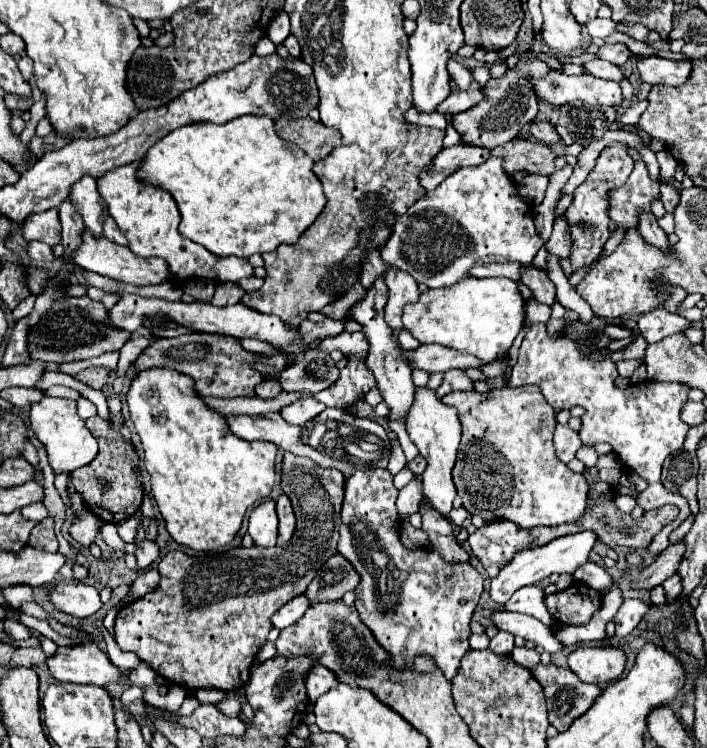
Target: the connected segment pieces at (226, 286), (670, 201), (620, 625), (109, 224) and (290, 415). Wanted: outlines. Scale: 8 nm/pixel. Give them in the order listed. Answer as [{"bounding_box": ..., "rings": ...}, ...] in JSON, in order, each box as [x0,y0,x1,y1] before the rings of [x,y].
[{"bounding_box":[212,282,244,306],"rings":[[[222,282],[222,284],[216,284],[216,294],[212,298],[212,304],[214,306],[238,304],[242,296],[244,296],[244,290],[236,282]]]},{"bounding_box":[660,184,678,212],"rings":[[[660,184],[660,198],[662,198],[662,202],[664,202],[664,208],[668,210],[668,212],[672,212],[674,210],[674,206],[678,204],[678,190],[674,188],[674,184]]]},{"bounding_box":[614,598,650,638],"rings":[[[628,598],[624,600],[624,604],[620,606],[620,610],[614,616],[616,622],[616,636],[624,638],[628,636],[644,618],[644,614],[650,610],[650,604],[646,604],[640,598]]]},{"bounding_box":[104,218,128,244],"rings":[[[106,218],[106,222],[104,222],[104,236],[108,238],[108,240],[112,240],[112,242],[116,242],[116,244],[128,244],[128,238],[126,236],[122,236],[122,230],[118,228],[118,224],[114,222],[114,218]]]},{"bounding_box":[280,398,326,424],"rings":[[[300,398],[298,402],[286,406],[280,410],[282,418],[290,424],[306,424],[310,420],[314,420],[326,406],[322,406],[320,402],[314,402],[314,398]]]}]

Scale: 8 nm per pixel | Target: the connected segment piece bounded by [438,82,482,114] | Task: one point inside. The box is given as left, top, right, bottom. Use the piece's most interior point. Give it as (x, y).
(459, 101)

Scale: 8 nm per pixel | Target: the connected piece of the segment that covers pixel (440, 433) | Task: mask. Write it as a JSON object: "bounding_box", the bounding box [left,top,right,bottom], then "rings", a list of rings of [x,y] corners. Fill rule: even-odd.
{"bounding_box":[406,386,460,516],"rings":[[[420,386],[414,392],[414,406],[410,410],[410,422],[406,422],[406,430],[412,438],[412,442],[418,446],[420,454],[428,460],[428,468],[422,474],[422,490],[424,500],[434,506],[438,512],[448,516],[452,510],[452,502],[456,498],[456,486],[452,482],[452,466],[456,460],[456,450],[460,442],[460,420],[458,410],[446,406],[434,390]]]}

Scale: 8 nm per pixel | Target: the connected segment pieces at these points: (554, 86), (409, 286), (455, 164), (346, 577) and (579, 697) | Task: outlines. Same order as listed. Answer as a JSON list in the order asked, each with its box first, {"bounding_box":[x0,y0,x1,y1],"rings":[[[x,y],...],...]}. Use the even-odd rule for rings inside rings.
[{"bounding_box":[538,70,624,106],"rings":[[[556,70],[538,80],[538,98],[552,104],[578,98],[592,106],[622,106],[624,102],[620,84],[612,80],[602,80],[590,74],[566,76],[564,72]]]},{"bounding_box":[384,268,420,330],"rings":[[[394,268],[386,272],[384,282],[388,286],[388,302],[384,308],[384,318],[392,330],[400,330],[404,306],[414,304],[420,298],[418,284],[414,282],[414,278],[410,278],[410,274],[402,274],[400,270]]]},{"bounding_box":[420,144,490,190],"rings":[[[458,144],[452,148],[444,148],[438,158],[434,158],[434,166],[422,174],[420,184],[426,186],[426,190],[434,190],[448,174],[462,166],[478,166],[490,158],[488,148],[472,146],[472,144]]]},{"bounding_box":[306,554,360,602],"rings":[[[336,554],[322,566],[322,570],[318,570],[306,590],[306,596],[312,602],[332,602],[340,600],[346,592],[356,590],[358,584],[360,574],[342,554]]]},{"bounding_box":[532,664,602,732],"rings":[[[538,664],[532,674],[544,688],[548,720],[558,732],[564,732],[578,716],[582,716],[602,692],[598,684],[586,684],[572,670],[554,664]]]}]

